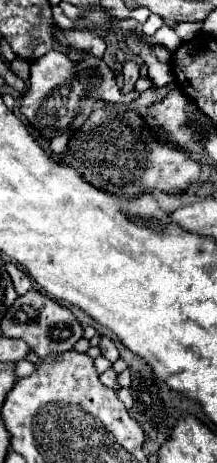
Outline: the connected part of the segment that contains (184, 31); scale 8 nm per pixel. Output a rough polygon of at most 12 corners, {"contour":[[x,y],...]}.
{"contour":[[177,23],[173,31],[189,41],[201,33],[201,23]]}

